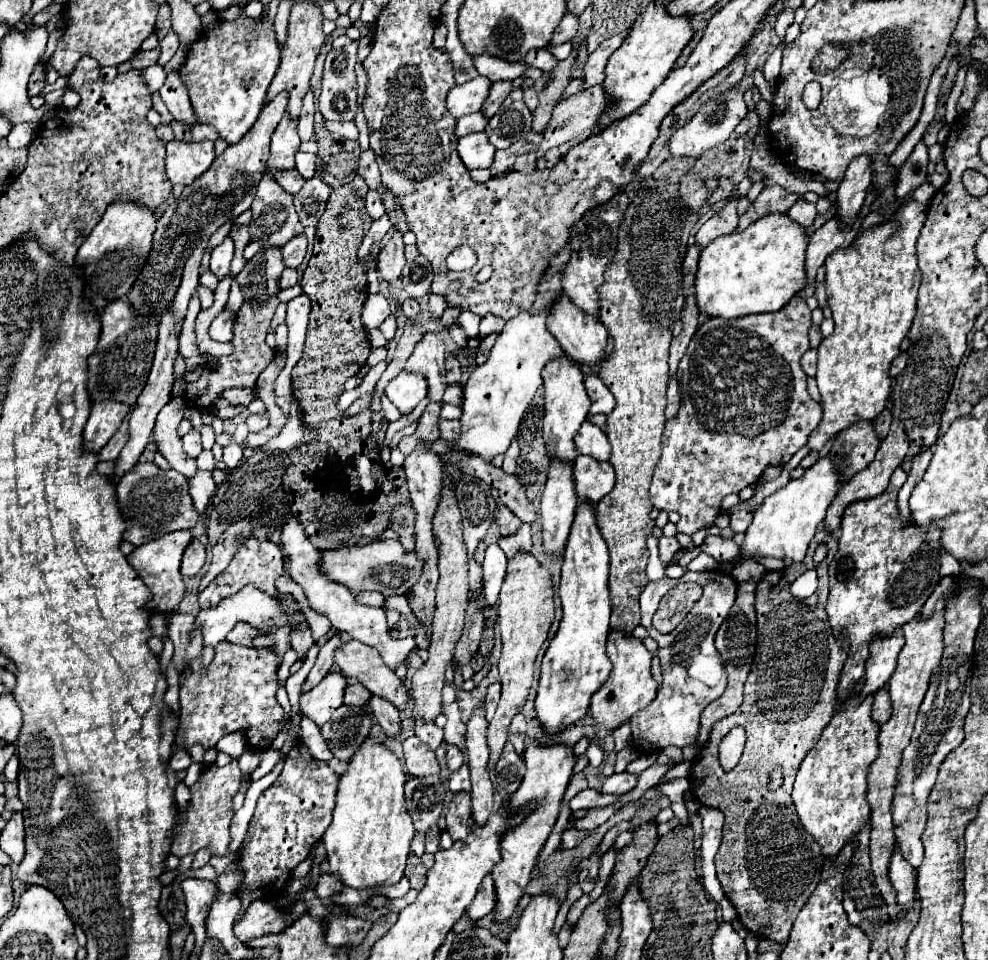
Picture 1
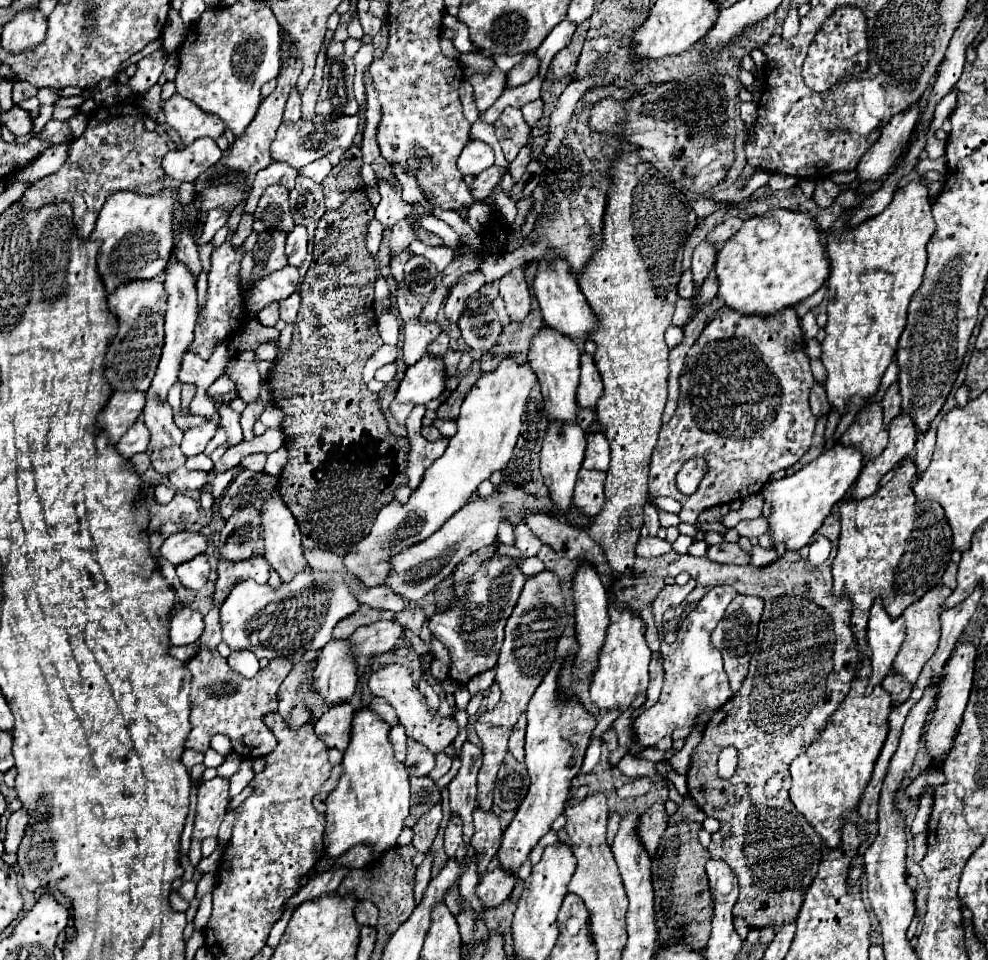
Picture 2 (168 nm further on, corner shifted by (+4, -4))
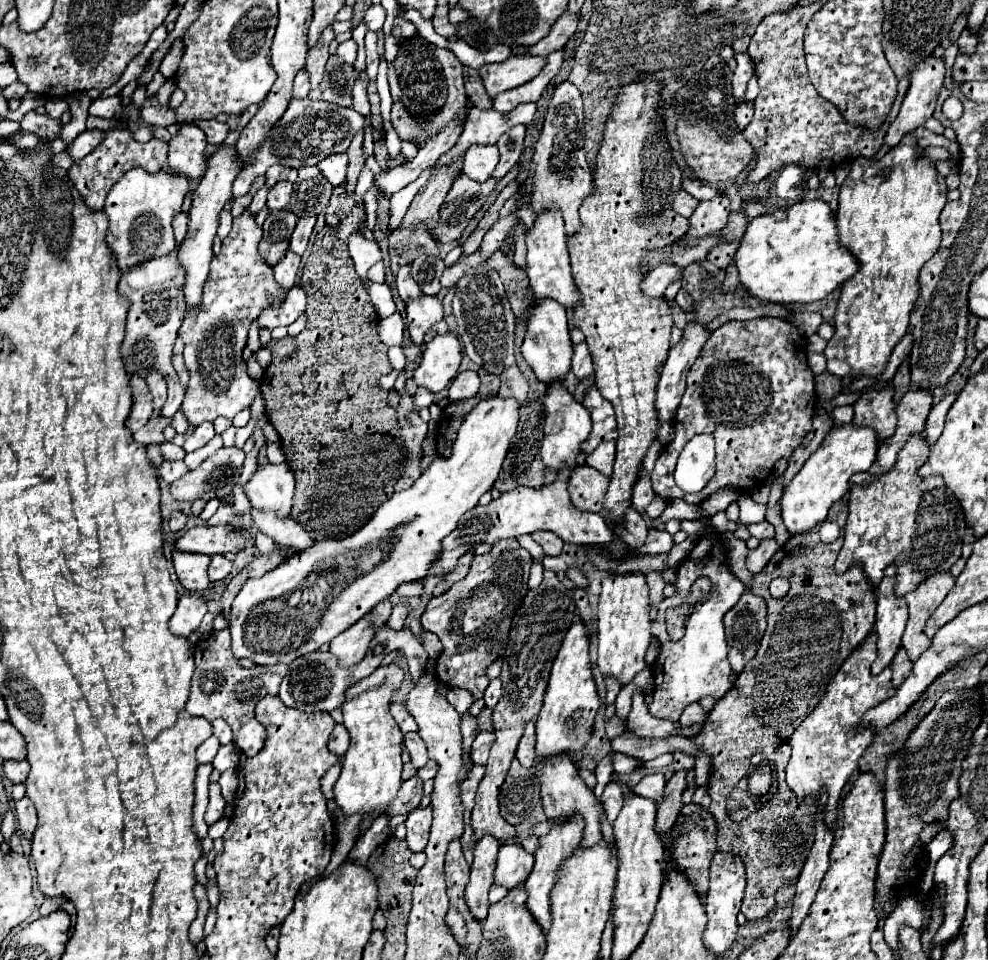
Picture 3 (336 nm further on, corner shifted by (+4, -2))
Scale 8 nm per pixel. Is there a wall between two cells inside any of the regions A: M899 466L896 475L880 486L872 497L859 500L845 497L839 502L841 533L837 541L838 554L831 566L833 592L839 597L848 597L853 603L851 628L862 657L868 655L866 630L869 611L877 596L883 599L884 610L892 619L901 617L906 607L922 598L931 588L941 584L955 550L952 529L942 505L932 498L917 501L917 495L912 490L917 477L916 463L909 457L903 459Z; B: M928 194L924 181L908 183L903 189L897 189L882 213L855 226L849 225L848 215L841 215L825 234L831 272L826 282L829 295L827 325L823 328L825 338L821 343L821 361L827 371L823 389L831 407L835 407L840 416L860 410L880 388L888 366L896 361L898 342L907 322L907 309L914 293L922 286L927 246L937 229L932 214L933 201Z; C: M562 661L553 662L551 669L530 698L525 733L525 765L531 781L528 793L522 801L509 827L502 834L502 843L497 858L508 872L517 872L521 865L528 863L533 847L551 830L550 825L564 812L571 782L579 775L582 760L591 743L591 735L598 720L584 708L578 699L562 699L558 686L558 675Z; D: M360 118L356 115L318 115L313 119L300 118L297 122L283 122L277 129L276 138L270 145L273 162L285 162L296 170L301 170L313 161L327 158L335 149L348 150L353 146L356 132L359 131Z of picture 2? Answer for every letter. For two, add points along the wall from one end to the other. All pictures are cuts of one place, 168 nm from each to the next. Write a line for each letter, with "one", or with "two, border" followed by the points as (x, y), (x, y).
A: one
B: one
C: one
D: one

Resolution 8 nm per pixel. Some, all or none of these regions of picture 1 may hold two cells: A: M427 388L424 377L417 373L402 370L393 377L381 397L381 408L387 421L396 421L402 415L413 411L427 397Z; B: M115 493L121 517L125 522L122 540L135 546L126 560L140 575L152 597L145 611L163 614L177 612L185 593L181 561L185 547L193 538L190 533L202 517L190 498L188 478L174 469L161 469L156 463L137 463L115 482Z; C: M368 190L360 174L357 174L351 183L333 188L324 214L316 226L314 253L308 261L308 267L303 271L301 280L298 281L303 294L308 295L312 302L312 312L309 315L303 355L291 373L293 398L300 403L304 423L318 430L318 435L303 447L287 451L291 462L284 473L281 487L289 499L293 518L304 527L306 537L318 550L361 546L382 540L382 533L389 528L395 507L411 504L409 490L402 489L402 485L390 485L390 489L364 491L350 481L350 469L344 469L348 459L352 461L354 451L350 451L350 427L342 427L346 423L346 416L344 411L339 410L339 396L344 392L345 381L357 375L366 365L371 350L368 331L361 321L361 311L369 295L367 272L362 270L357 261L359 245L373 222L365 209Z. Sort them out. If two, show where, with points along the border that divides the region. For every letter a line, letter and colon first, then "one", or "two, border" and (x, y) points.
A: two, border (383, 394), (393, 404), (402, 414)
B: two, border (188, 530), (174, 530), (135, 546)
C: one

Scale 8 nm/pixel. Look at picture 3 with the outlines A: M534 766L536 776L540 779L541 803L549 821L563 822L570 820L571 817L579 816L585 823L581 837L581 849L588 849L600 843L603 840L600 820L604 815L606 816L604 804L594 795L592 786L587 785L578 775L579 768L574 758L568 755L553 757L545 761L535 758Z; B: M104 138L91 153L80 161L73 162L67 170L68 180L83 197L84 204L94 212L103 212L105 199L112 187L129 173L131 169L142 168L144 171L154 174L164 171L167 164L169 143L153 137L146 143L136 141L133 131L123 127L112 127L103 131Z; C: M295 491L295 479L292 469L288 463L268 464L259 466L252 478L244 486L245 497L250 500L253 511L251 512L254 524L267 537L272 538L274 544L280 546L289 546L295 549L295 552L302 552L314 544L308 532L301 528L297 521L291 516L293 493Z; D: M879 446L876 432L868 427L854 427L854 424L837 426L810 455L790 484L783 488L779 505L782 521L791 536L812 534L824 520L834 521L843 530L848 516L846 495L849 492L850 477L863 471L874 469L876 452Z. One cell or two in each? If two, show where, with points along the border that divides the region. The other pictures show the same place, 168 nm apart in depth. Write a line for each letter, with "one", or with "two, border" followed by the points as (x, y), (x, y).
A: one
B: one
C: two, border (253, 509), (272, 511), (279, 517), (291, 516)
D: two, border (845, 499), (837, 500), (829, 508), (826, 515), (827, 518)

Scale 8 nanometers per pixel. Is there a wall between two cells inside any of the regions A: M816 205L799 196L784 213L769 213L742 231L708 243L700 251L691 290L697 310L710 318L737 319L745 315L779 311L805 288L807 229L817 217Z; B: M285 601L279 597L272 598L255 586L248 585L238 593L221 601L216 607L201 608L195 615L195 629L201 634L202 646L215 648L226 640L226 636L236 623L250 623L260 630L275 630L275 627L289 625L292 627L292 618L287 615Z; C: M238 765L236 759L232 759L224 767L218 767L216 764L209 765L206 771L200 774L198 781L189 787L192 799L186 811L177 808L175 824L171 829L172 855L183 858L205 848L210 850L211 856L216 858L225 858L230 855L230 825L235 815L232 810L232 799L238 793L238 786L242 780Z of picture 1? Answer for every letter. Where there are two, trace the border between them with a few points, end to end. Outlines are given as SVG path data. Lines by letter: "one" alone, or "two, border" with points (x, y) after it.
A: two, border (784, 214), (795, 220), (805, 231)
B: one
C: one

